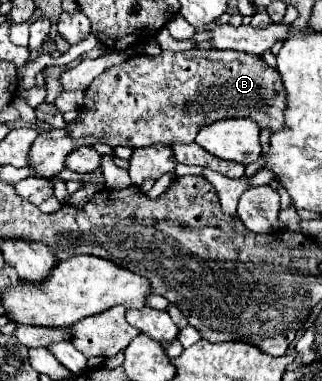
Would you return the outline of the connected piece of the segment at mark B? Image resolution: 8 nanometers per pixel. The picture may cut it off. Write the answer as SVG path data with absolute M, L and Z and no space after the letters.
M196 48L196 50L188 50L188 52L176 52L176 54L174 52L162 52L158 56L146 56L146 54L132 56L130 60L122 62L120 66L112 66L106 72L102 72L98 78L94 78L94 82L86 90L84 106L82 106L82 110L78 112L78 118L72 124L66 124L66 128L62 128L62 130L46 130L32 142L32 148L30 148L30 154L28 154L30 168L34 168L34 176L56 178L58 172L64 170L64 160L70 154L70 150L80 148L80 146L94 146L98 142L108 144L112 148L116 148L116 146L142 148L142 146L150 146L150 144L166 144L166 146L170 146L170 144L192 144L202 126L212 124L216 120L224 120L224 118L252 118L260 128L268 128L270 132L280 130L284 126L284 86L282 86L278 70L270 68L260 56L252 56L252 54L246 54L246 52L220 52L220 50Z

